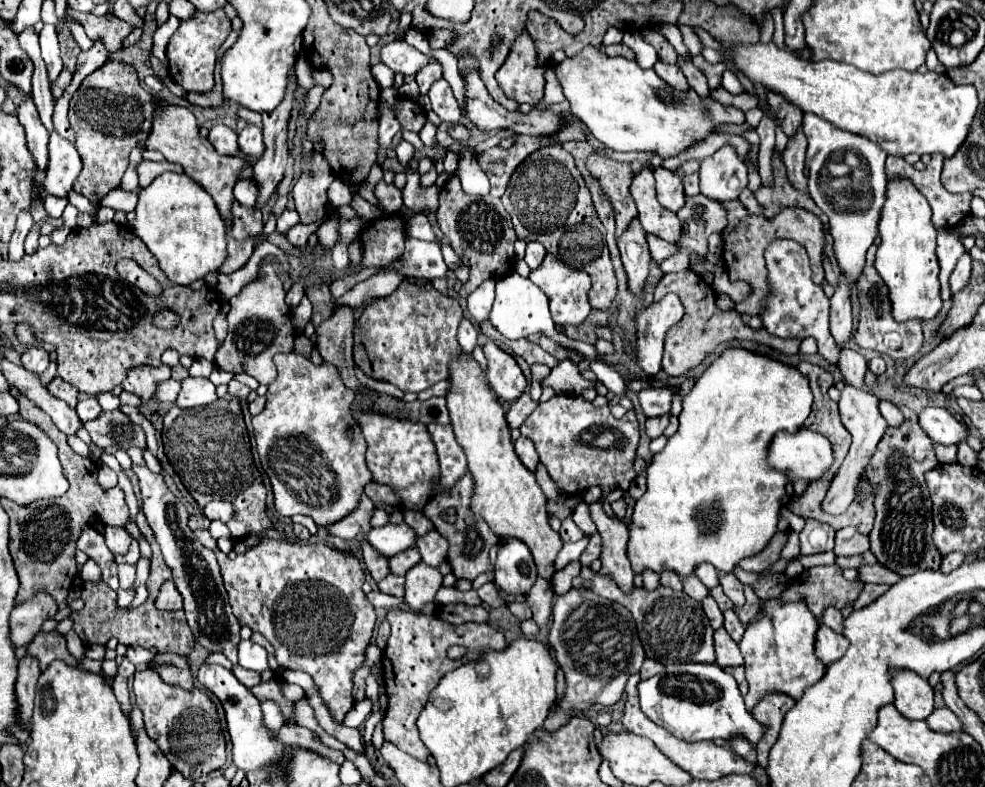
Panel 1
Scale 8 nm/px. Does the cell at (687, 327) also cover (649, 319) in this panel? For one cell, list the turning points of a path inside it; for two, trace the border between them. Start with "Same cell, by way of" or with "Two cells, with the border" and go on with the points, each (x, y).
Two cells, with the border (655, 301), (660, 301), (666, 294), (674, 293), (682, 301), (685, 310), (682, 320), (675, 326), (672, 326), (666, 334), (661, 363), (662, 370)

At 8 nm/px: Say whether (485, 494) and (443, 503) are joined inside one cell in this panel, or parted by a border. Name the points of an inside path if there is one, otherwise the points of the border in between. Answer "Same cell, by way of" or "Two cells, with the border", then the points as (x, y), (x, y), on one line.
Two cells, with the border (469, 471), (473, 476), (475, 484), (471, 511), (477, 512), (482, 516), (488, 523), (491, 531), (497, 533), (501, 539)

